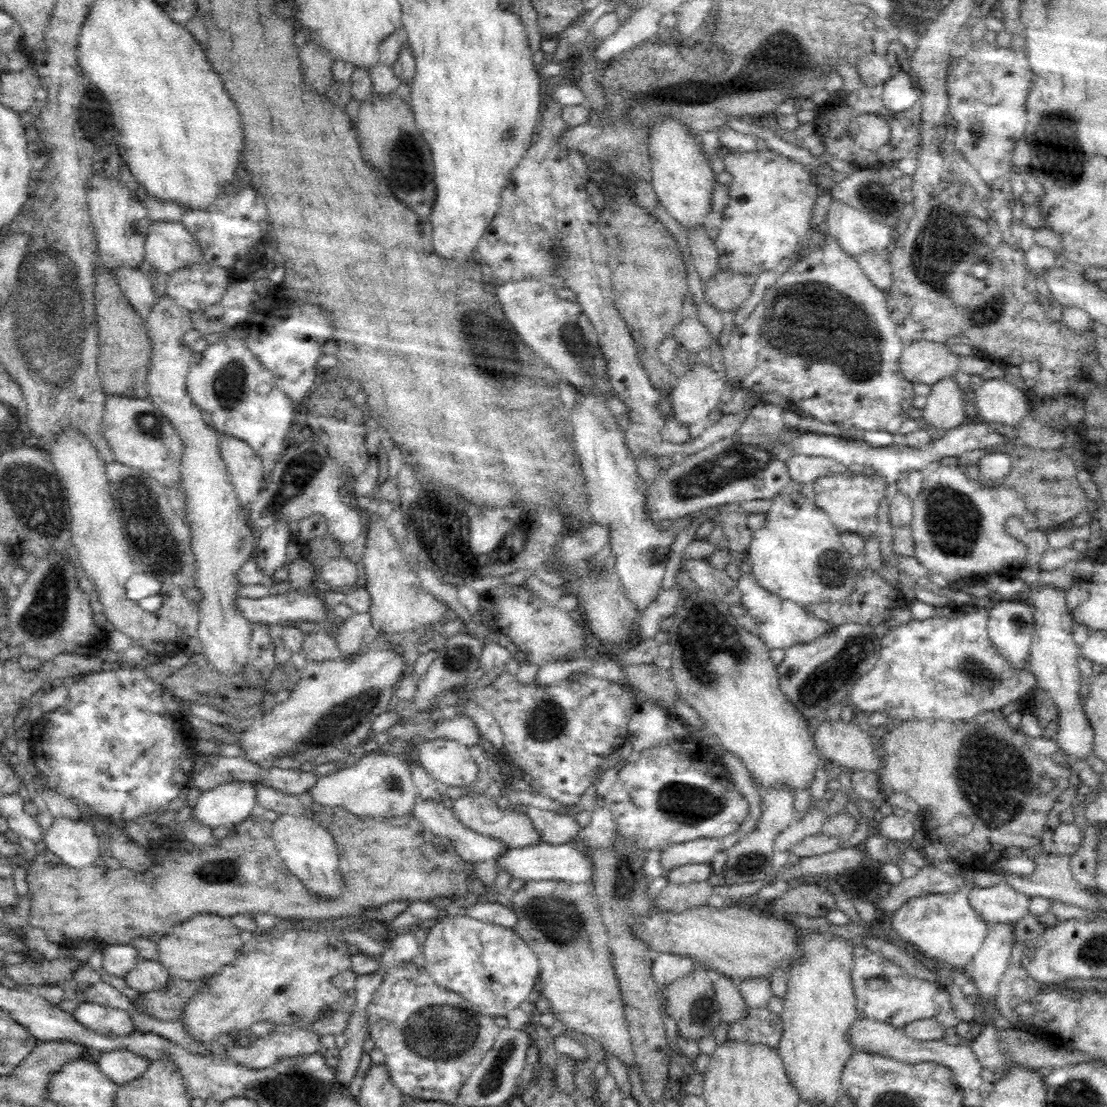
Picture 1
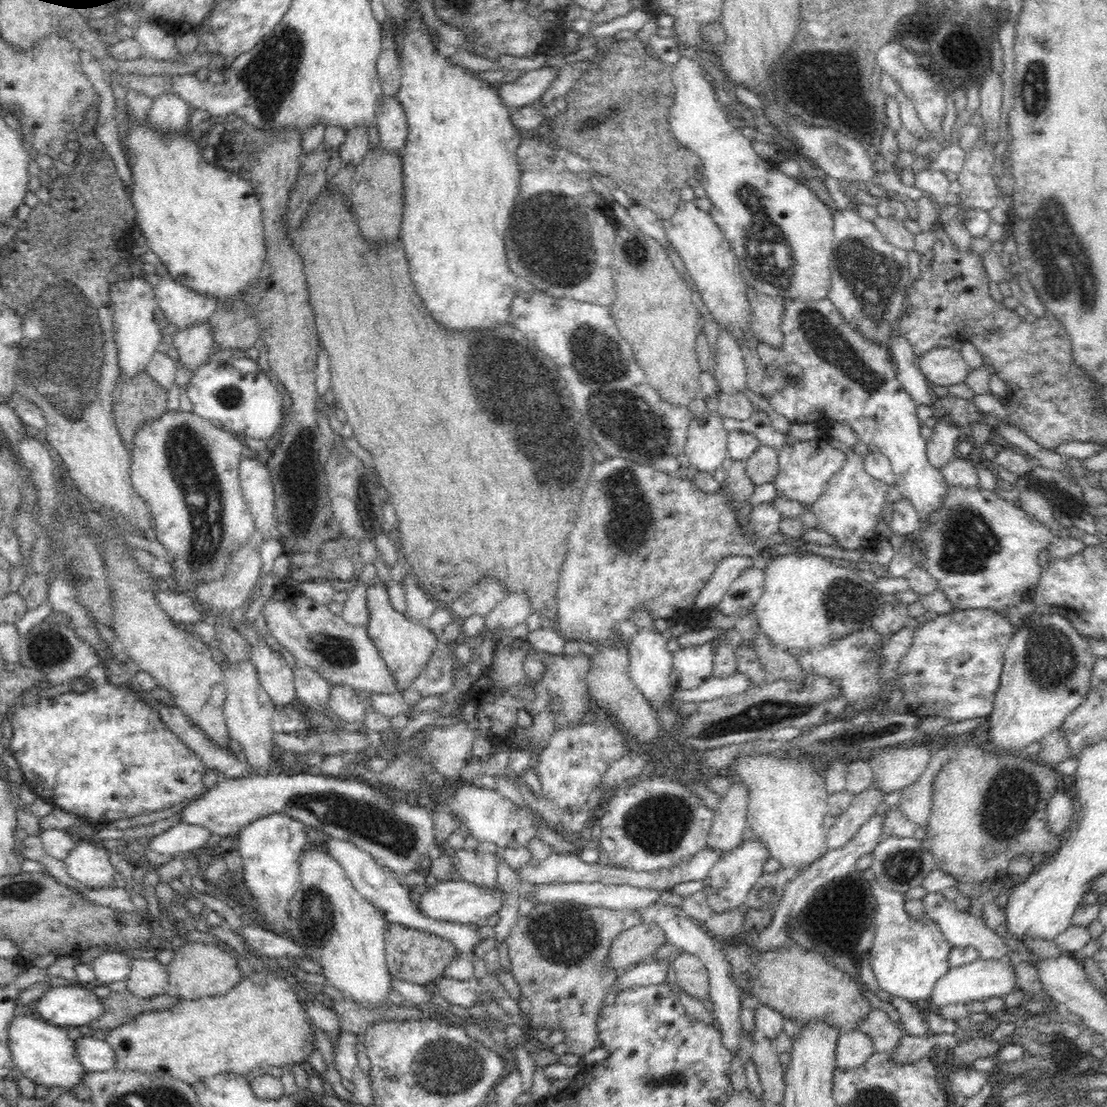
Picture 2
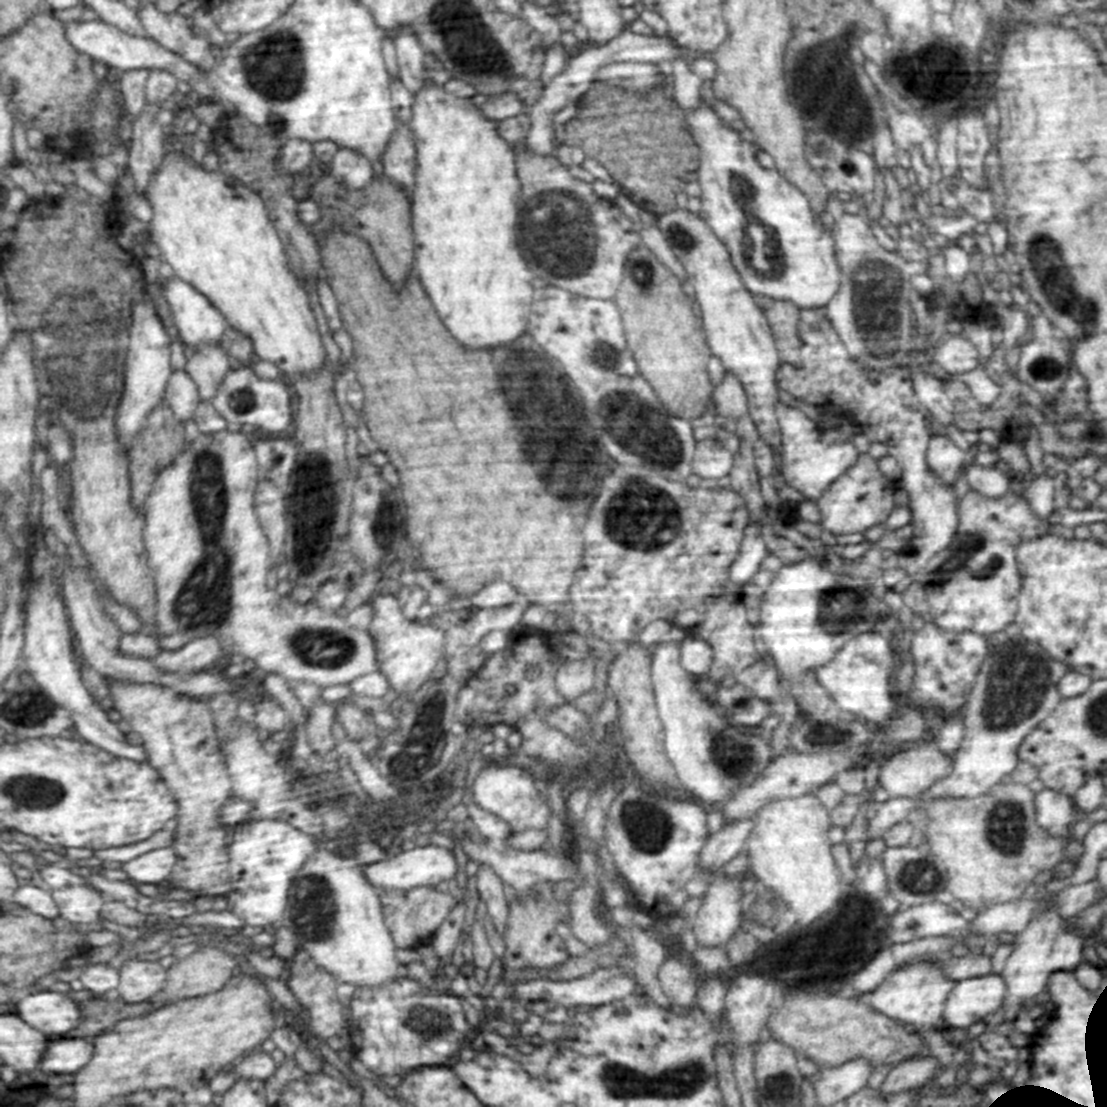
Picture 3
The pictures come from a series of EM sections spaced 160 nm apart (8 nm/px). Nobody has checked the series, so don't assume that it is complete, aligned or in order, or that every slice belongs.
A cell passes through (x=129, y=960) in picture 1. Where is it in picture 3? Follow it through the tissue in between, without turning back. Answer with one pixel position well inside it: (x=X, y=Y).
(x=99, y=978)

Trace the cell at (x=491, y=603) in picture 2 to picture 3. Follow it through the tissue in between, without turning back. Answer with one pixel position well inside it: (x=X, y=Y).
(x=500, y=595)

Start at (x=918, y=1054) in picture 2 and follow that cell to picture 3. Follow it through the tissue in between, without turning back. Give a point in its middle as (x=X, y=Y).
(x=911, y=1074)

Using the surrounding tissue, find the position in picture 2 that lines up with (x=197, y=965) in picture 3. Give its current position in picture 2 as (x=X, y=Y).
(x=205, y=977)

